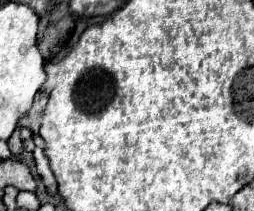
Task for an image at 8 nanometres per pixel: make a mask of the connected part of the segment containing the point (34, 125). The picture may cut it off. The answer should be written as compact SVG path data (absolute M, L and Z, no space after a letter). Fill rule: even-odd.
M38 95L38 99L34 101L32 111L30 111L28 115L24 115L24 119L20 119L18 127L28 127L28 129L32 129L34 135L38 135L38 129L40 129L40 123L42 123L44 107L46 107L46 99L40 99L40 95Z

